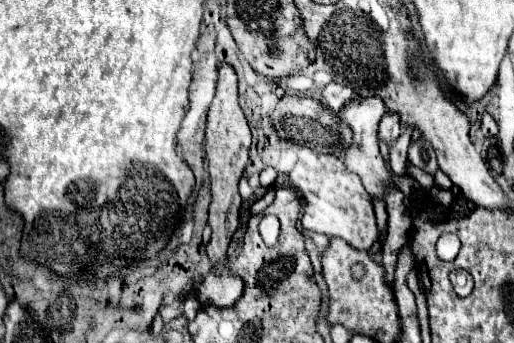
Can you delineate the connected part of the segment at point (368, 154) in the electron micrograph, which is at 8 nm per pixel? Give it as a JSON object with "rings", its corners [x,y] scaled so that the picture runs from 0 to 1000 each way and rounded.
{"rings":[[[724,280],[724,286],[708,286],[708,292],[681,292],[669,309],[669,321],[658,332],[658,344],[669,362],[681,362],[681,373],[689,373],[689,420],[673,437],[669,478],[700,513],[708,548],[735,583],[747,583],[751,560],[770,548],[770,536],[763,531],[767,507],[763,507],[755,472],[743,461],[739,431],[735,431],[735,362],[739,362],[739,344],[747,327],[751,327],[747,292],[739,292],[739,280]]]}

